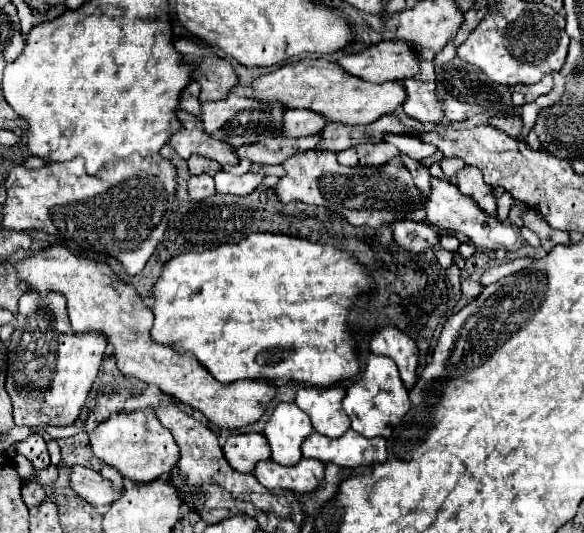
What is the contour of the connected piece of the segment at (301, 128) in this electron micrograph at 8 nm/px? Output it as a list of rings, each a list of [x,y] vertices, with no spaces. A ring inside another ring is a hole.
[[[288,109],[284,113],[284,137],[306,137],[306,135],[318,135],[326,127],[326,119],[322,115],[310,111],[310,109]]]

